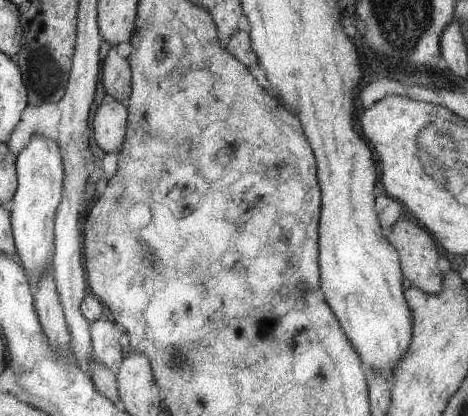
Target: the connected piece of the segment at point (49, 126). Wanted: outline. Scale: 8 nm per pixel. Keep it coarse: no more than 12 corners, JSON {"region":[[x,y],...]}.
{"region":[[29,103],[6,146],[17,156],[41,134],[58,142],[57,103]]}

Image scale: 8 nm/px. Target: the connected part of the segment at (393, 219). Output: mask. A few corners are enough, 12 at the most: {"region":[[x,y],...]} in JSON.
{"region":[[380,194],[380,220],[412,285],[442,292],[438,246]]}

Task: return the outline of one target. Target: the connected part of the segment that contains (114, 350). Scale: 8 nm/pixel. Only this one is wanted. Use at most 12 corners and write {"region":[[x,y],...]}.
{"region":[[102,317],[90,323],[92,352],[116,374],[123,363],[120,330]]}

